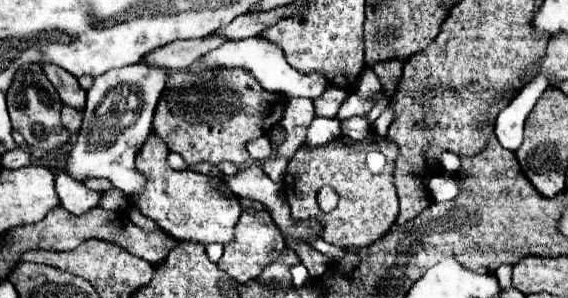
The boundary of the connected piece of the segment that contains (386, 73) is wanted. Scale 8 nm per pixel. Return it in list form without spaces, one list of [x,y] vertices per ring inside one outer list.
[[[393,59],[393,61],[385,61],[385,63],[375,63],[373,71],[379,75],[383,88],[386,88],[388,93],[391,93],[391,97],[393,97],[395,89],[397,89],[395,85],[399,83],[401,73],[403,73],[403,61]]]

